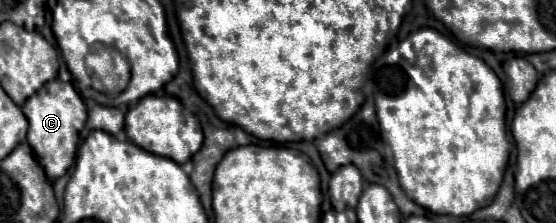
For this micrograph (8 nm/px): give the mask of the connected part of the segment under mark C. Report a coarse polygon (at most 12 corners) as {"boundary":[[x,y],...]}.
{"boundary":[[51,80],[21,110],[47,178],[75,162],[87,108]]}

